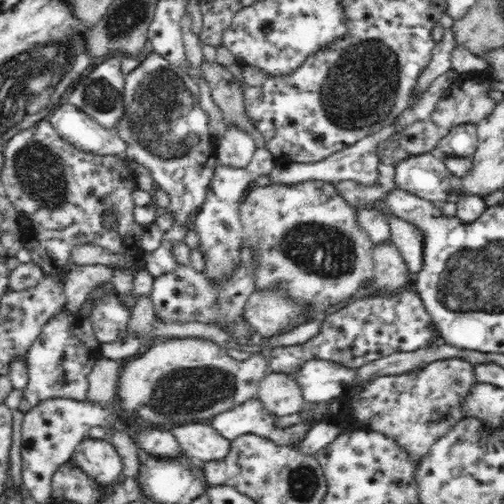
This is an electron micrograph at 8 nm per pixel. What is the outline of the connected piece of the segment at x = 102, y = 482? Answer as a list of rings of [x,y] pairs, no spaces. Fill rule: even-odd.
[[[88,436],[83,439],[75,448],[73,461],[102,488],[118,485],[120,474],[123,473],[123,459],[106,438]]]

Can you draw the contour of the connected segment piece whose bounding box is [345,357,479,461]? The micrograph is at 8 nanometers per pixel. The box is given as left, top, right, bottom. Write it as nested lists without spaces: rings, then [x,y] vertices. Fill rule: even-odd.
[[[449,358],[434,361],[422,367],[419,371],[404,373],[394,376],[381,376],[362,386],[354,386],[346,394],[346,407],[351,409],[355,418],[372,431],[381,432],[393,438],[412,458],[420,460],[431,446],[444,435],[455,423],[468,417],[464,408],[461,408],[462,399],[473,389],[473,384],[478,383],[475,367],[472,363],[461,358]]]

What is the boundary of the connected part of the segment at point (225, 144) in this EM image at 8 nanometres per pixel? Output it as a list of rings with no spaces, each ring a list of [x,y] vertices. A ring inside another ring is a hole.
[[[228,125],[221,137],[220,140],[215,140],[215,154],[219,162],[226,166],[246,168],[257,150],[250,135]]]

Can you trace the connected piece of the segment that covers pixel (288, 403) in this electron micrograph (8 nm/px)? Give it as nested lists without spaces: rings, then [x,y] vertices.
[[[271,371],[262,379],[257,397],[276,416],[298,414],[307,403],[291,375]]]

